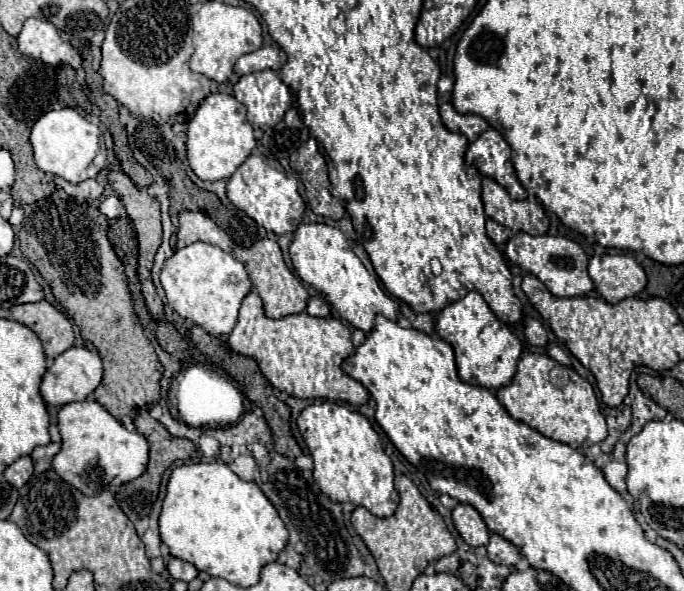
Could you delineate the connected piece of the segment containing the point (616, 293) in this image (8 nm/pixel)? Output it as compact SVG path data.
M623 253L593 256L589 260L589 276L591 280L595 282L597 292L599 292L609 304L617 304L617 302L621 302L623 298L629 298L629 296L639 294L639 292L645 288L645 284L647 284L643 268L641 268L631 256L625 256Z

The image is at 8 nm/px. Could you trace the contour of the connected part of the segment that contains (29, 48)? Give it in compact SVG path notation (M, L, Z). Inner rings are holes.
M29 18L23 24L21 34L17 36L17 44L21 54L35 60L43 60L45 64L51 66L69 64L73 68L81 68L83 64L83 58L77 52L77 48L61 40L57 28L45 20Z

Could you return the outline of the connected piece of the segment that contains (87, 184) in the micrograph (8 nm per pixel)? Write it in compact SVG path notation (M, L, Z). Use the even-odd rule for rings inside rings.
M55 178L55 184L59 188L63 188L71 198L79 198L79 200L95 200L103 196L103 186L97 180L85 180L81 184L69 184L63 178Z

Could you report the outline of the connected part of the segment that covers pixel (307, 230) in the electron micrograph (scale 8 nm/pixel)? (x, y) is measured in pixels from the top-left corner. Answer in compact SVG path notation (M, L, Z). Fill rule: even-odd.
M301 224L295 232L295 240L289 248L291 262L299 278L313 286L325 296L325 300L347 320L351 326L369 334L375 326L375 316L383 314L389 320L397 320L399 304L383 292L377 278L373 278L361 260L349 248L345 236L339 228L327 224Z

